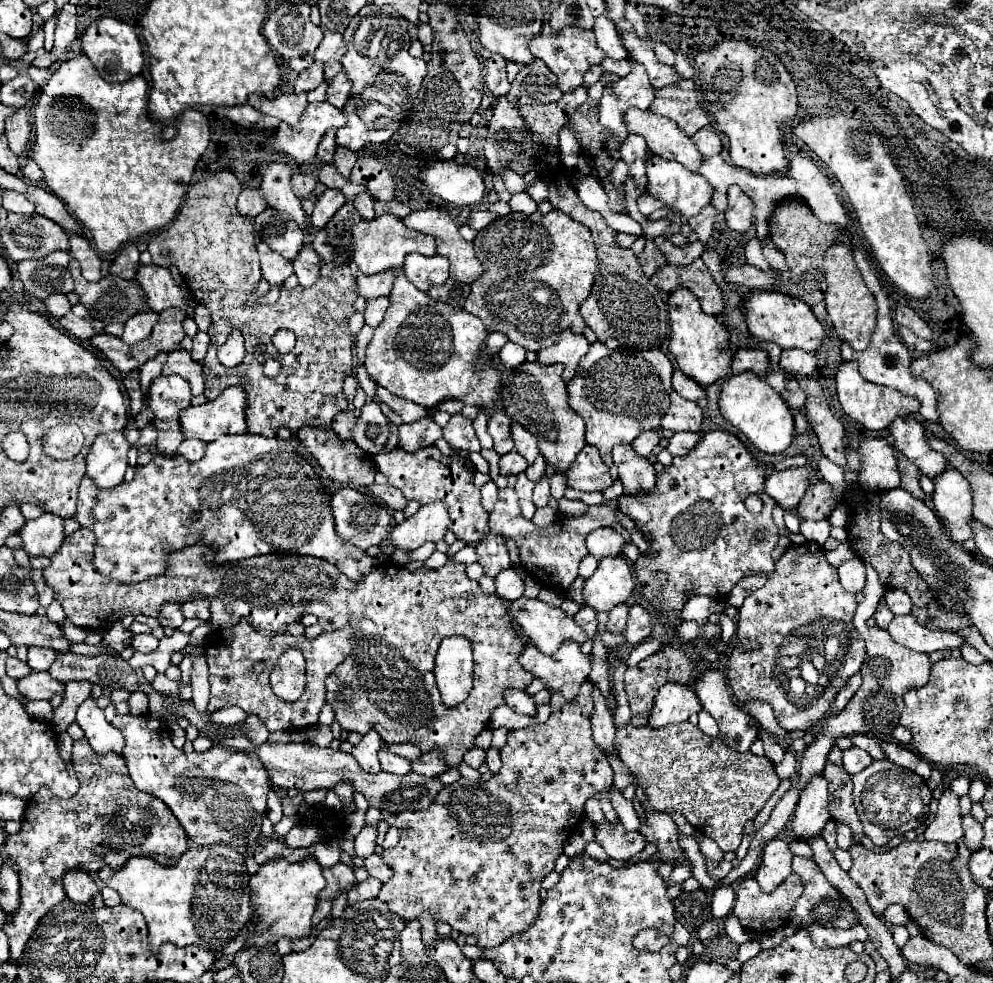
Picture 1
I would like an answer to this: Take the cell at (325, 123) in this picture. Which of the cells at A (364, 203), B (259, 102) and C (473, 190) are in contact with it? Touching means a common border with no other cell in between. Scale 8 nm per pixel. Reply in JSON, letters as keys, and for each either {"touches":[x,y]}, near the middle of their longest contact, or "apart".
{"A":"apart","B":{"touches":[298,120]},"C":"apart"}

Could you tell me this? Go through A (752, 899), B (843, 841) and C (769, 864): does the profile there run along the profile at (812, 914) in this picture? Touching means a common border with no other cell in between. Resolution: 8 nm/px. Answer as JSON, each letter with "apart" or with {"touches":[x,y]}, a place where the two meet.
{"A":{"touches":[798,896]},"B":"apart","C":{"touches":[791,864]}}

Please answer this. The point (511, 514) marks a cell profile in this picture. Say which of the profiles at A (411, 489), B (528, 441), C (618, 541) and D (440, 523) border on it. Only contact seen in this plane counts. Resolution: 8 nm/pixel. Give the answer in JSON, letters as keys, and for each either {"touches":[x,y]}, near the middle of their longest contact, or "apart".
{"A":{"touches":[487,522]},"B":"apart","C":{"touches":[590,532]},"D":"apart"}

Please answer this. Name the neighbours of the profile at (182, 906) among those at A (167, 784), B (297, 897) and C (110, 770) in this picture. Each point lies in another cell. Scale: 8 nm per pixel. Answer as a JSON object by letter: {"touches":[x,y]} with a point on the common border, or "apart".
{"A":{"touches":[214,844]},"B":{"touches":[249,896]},"C":{"touches":[149,858]}}

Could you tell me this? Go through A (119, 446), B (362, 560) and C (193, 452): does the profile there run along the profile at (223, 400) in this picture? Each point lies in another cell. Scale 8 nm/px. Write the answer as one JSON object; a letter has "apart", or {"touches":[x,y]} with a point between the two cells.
{"A":"apart","B":{"touches":[226,434]},"C":{"touches":[196,439]}}

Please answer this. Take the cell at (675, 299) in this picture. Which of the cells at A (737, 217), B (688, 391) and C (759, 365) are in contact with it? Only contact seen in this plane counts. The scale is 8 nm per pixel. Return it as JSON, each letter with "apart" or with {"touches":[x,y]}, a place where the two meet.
{"A":"apart","B":{"touches":[691,378]},"C":{"touches":[731,361]}}

